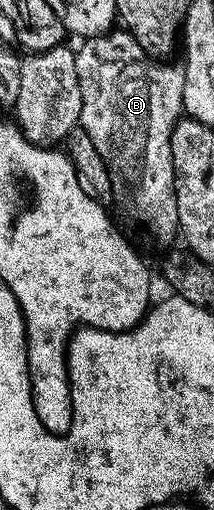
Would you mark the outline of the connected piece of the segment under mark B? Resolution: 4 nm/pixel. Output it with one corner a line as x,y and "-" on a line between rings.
113,28
96,38
86,38
76,50
78,84
82,88
80,126
94,140
98,153
112,174
112,196
136,222
141,222
160,242
177,237
180,229
176,203
174,160
170,156
170,136
184,109
184,71
179,65
152,58
123,28

